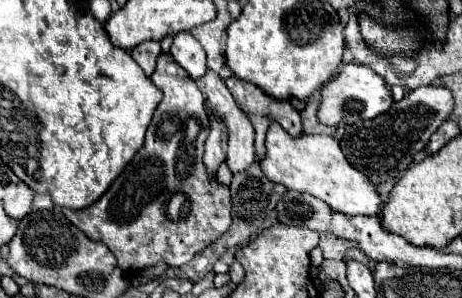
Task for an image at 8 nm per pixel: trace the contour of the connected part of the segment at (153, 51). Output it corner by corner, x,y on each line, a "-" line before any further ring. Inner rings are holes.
141,42
141,44
137,44
137,46
131,50
131,56
141,64
141,68
143,68
143,72
145,72
147,76
153,74
153,70
155,70
155,60
157,60
159,54
161,54
159,42

